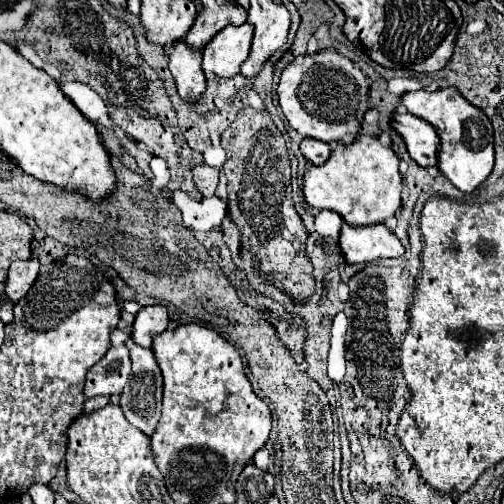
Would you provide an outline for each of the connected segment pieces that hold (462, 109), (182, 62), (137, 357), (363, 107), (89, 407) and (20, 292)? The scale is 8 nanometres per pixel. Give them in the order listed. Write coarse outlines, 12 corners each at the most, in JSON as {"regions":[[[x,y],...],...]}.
{"regions":[[[456,88],[406,92],[438,132],[436,166],[470,194],[494,168],[492,124]],[[186,42],[172,46],[168,68],[180,98],[200,102],[206,76],[200,54]],[[126,340],[132,372],[120,394],[126,420],[150,436],[162,408],[154,352]],[[336,50],[298,56],[276,94],[300,150],[352,144],[368,78]],[[97,396],[86,400],[82,414],[105,407],[110,396]],[[38,258],[16,260],[8,270],[6,292],[18,302],[40,272]]]}

